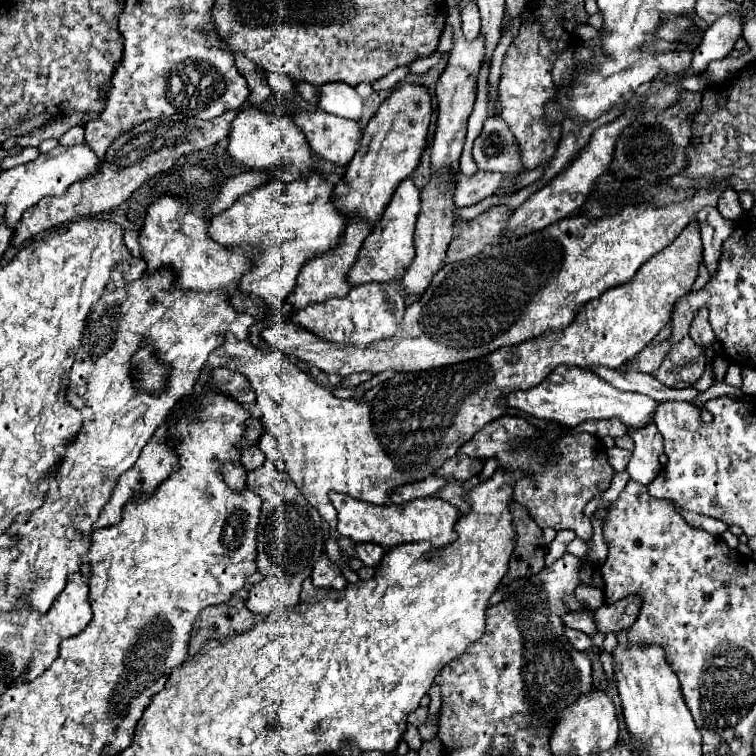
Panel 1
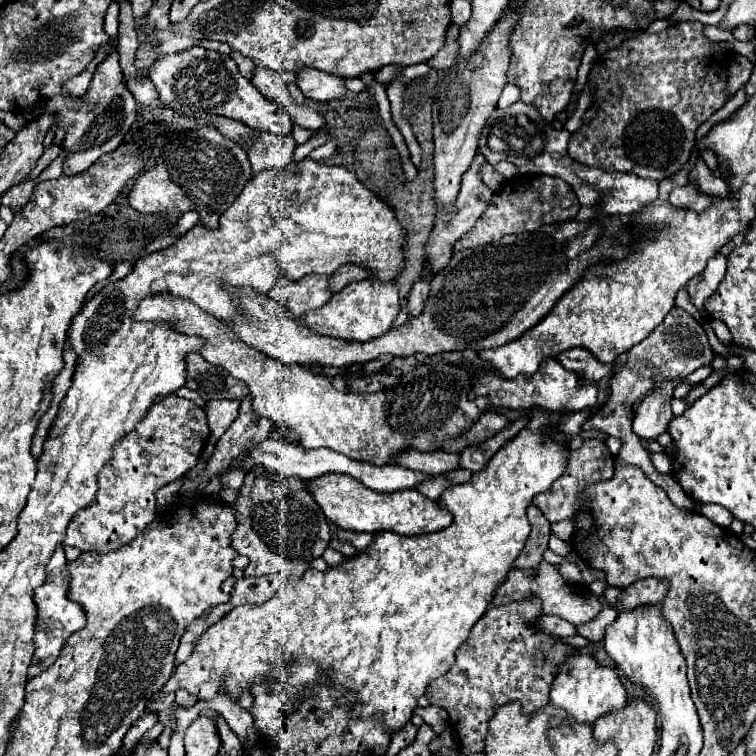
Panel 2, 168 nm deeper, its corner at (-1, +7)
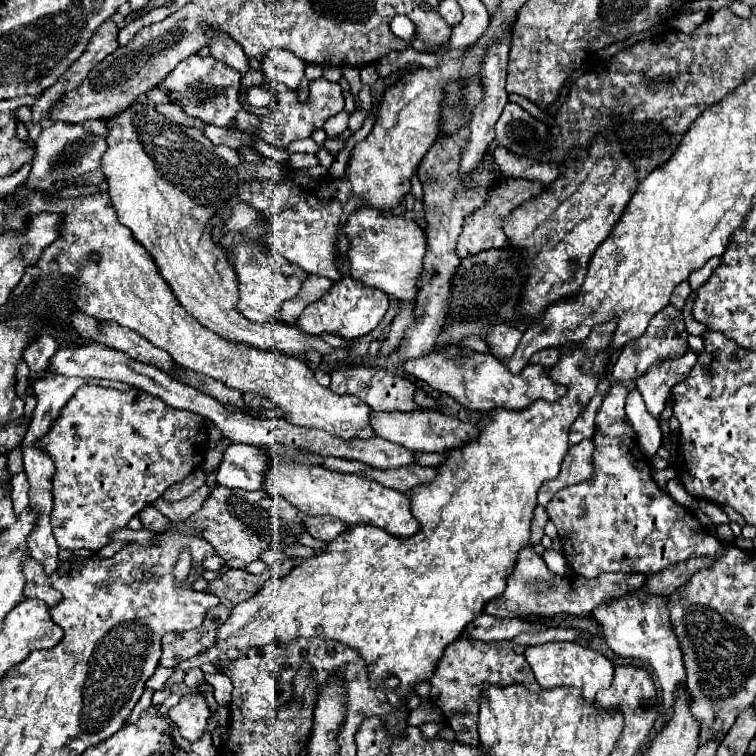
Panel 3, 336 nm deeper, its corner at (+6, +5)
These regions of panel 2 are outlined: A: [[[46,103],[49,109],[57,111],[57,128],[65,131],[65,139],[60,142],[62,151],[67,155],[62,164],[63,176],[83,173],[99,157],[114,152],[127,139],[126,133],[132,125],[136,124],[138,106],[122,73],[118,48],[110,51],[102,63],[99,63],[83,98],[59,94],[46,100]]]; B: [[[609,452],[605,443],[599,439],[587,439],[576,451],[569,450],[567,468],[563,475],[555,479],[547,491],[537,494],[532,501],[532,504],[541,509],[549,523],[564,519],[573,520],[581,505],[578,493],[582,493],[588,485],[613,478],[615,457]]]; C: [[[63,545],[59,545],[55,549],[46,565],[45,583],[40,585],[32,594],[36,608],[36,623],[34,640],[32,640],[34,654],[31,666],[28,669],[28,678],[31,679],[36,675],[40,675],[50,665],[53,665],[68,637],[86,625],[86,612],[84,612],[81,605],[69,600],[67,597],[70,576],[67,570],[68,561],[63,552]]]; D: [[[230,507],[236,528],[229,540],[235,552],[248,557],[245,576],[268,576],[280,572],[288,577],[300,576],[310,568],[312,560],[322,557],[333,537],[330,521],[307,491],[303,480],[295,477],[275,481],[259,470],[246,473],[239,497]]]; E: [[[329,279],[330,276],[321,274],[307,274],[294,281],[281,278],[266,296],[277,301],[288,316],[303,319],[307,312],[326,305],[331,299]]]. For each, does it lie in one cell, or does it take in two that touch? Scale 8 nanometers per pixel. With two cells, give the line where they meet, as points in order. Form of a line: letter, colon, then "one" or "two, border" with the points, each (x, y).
A: one
B: one
C: one
D: one
E: one

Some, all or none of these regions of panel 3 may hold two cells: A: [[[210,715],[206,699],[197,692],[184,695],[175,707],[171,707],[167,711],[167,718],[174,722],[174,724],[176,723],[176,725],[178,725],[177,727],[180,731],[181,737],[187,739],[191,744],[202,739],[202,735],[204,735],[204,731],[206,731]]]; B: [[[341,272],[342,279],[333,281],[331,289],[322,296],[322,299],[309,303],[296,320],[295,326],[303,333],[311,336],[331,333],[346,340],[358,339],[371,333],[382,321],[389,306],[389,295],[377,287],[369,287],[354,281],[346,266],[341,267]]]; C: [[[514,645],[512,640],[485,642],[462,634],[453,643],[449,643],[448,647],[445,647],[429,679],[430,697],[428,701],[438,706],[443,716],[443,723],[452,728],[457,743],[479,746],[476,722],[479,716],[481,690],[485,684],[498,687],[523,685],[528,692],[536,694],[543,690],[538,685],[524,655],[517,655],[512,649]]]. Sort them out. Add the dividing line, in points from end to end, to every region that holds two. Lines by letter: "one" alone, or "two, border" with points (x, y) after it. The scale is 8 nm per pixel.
A: one
B: one
C: one

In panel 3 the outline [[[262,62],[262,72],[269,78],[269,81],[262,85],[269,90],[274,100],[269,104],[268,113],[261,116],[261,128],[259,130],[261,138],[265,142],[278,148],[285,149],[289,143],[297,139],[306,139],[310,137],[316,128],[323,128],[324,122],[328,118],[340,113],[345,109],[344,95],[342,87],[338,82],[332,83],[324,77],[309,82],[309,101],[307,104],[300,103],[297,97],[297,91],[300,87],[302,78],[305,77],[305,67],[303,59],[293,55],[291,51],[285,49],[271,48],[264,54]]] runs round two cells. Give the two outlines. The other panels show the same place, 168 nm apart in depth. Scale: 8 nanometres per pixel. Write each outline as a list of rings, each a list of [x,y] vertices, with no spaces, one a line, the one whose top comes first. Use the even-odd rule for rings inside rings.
[[[271,48],[264,54],[262,62],[262,72],[269,78],[279,83],[283,83],[285,87],[289,87],[294,91],[298,91],[302,78],[305,77],[305,67],[307,63],[304,63],[303,59],[299,59],[296,55],[293,55],[291,51],[285,51],[285,49]]]
[[[324,77],[309,82],[309,101],[307,104],[300,103],[297,92],[289,89],[289,87],[285,87],[283,83],[269,80],[266,83],[264,82],[262,86],[273,94],[274,100],[267,107],[268,113],[261,116],[259,132],[261,138],[265,139],[265,142],[278,149],[285,149],[289,143],[297,139],[301,140],[310,137],[314,129],[323,128],[324,122],[328,118],[334,117],[334,115],[345,109],[342,87],[338,82],[332,83]]]

